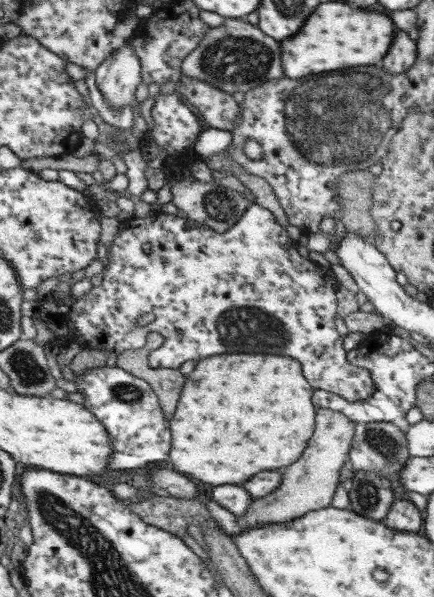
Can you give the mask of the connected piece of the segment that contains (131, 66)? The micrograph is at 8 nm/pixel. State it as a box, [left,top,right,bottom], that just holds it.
[97,43,143,111]

